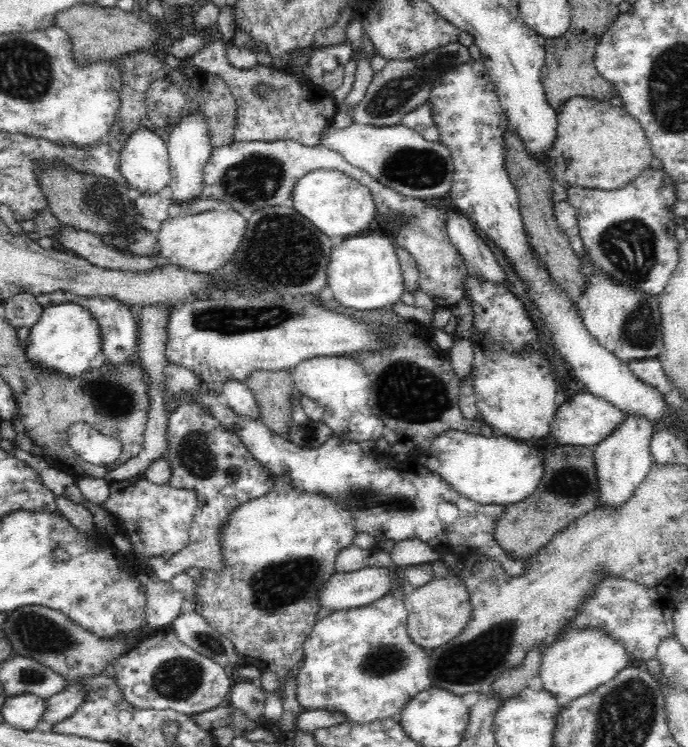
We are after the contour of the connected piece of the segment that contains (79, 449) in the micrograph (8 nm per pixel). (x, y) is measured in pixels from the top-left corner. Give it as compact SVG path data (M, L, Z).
M75 422L66 434L70 449L93 465L109 465L122 452L122 443L119 440L104 436L87 422Z

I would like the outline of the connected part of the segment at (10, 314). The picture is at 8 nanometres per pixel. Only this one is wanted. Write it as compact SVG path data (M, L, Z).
M18 292L4 302L6 320L16 328L31 329L38 322L44 306L36 302L34 294Z

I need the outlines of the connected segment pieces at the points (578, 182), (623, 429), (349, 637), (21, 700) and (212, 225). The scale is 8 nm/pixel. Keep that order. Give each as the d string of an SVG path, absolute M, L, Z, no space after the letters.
M574 97L570 98L558 111L552 152L548 154L548 166L554 173L554 179L566 189L572 186L595 187L600 190L616 190L636 178L642 170L648 168L653 159L651 145L642 126L621 106L613 106L607 101Z
M626 412L620 426L616 426L612 434L608 434L595 445L593 453L599 486L599 497L595 506L618 507L626 498L629 498L637 486L640 486L640 482L646 478L646 474L652 468L653 456L650 442L655 430L656 426L651 419Z
M394 590L369 606L334 611L319 620L303 645L304 665L296 677L296 699L302 711L328 710L342 713L347 722L374 722L398 716L419 692L431 687L429 653L416 645L407 632L408 610L404 598L409 590Z
M30 693L8 697L1 709L4 723L26 731L42 727L44 712L45 700Z
M236 210L204 211L200 214L178 215L166 219L159 230L158 238L161 250L159 256L174 265L189 272L210 274L224 266L232 254L236 254L241 239L246 230L246 218Z

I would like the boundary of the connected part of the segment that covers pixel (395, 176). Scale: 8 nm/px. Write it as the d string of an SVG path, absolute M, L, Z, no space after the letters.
M350 124L347 128L328 126L320 147L326 147L344 155L350 165L365 170L384 186L412 198L442 198L450 192L453 159L449 149L442 143L428 142L422 135L406 126L374 127L368 124Z

